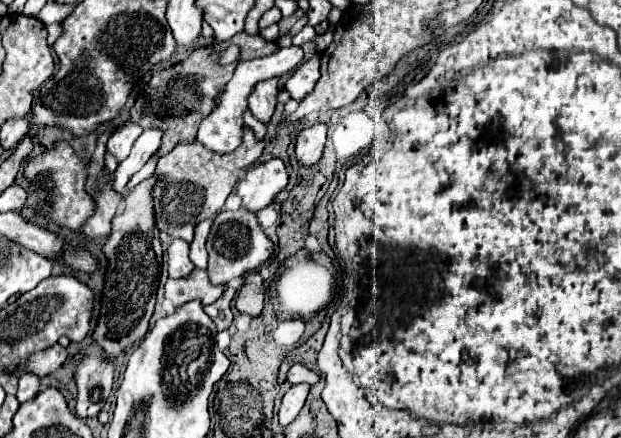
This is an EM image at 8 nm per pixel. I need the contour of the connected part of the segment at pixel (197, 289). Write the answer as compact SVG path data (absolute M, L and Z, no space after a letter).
M193 270L189 276L173 280L169 278L165 284L165 298L177 308L189 300L201 300L203 304L213 304L225 286L213 286L205 270Z

